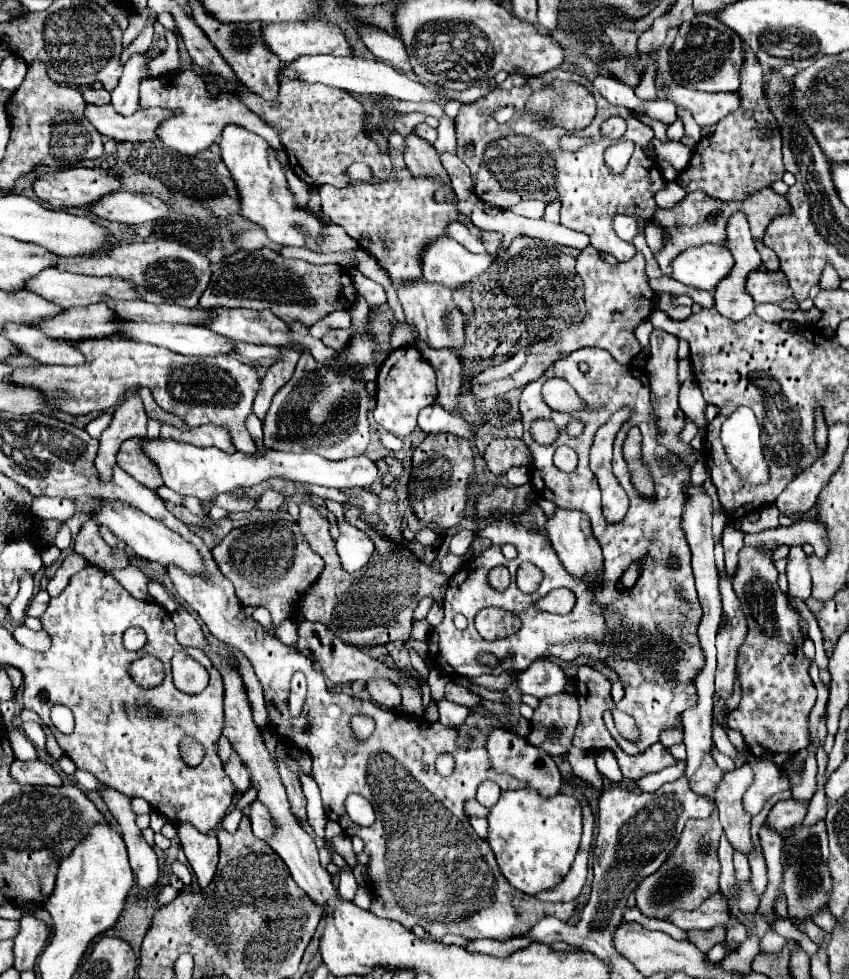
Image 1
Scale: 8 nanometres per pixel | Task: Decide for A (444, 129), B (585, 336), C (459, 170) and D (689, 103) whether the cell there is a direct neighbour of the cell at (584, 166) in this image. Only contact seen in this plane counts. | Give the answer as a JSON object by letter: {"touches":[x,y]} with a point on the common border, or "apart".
{"A":{"touches":[455,137]},"B":{"touches":[629,258]},"C":{"touches":[468,168]},"D":"apart"}

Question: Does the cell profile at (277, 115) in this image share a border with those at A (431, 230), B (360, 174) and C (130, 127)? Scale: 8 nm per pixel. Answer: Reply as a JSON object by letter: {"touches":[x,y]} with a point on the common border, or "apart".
{"A":{"touches":[334,185]},"B":{"touches":[361,163]},"C":"apart"}

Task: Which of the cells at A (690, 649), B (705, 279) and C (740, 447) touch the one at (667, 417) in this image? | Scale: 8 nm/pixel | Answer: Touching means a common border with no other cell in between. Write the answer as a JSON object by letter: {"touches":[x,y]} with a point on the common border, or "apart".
{"A":{"touches":[658,425]},"B":"apart","C":"apart"}

